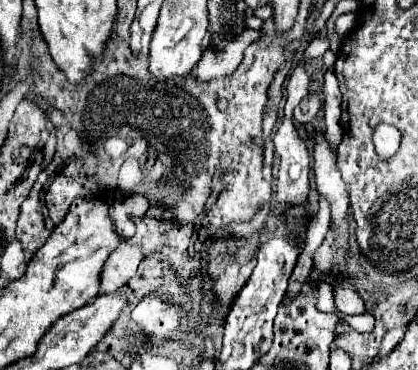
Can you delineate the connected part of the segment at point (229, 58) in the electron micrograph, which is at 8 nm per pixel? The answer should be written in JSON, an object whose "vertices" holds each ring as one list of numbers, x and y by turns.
{"vertices":[[244,28,240,32,240,36,236,36,236,40,230,40,224,44,224,52,222,52,222,48,204,50,200,64,196,64,196,78,210,80,210,78,232,74,236,70,236,66,240,64,246,46,256,42,260,36,262,36,262,32]]}

